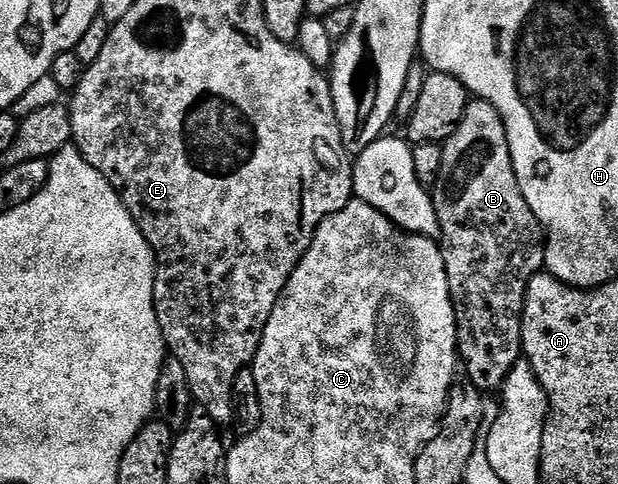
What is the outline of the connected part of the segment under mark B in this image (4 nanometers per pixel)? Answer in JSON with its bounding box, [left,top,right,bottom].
[431,99,545,394]

